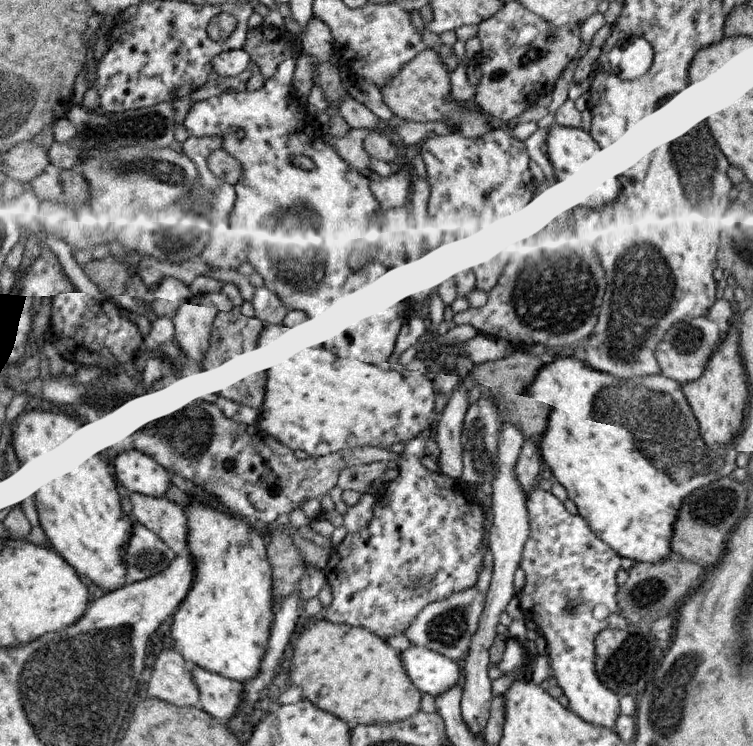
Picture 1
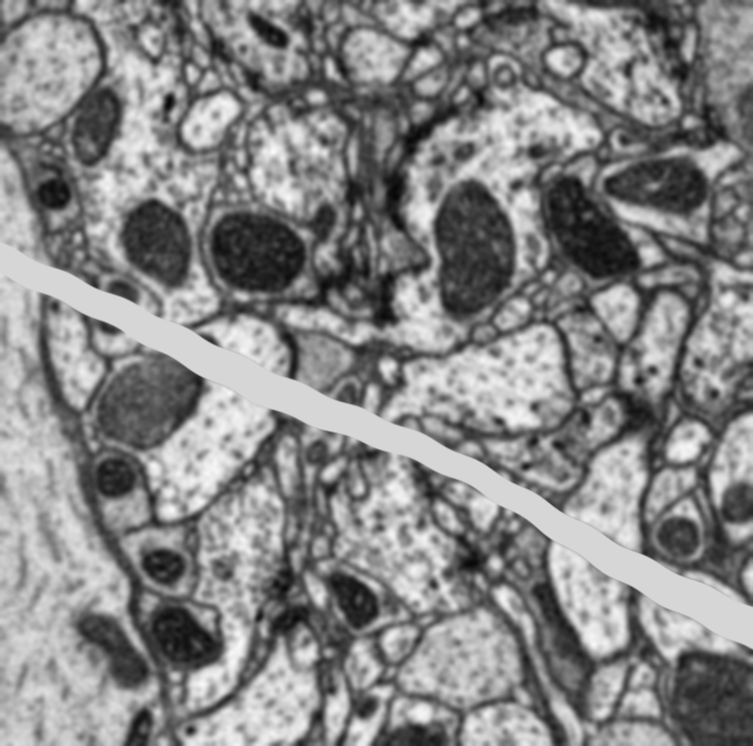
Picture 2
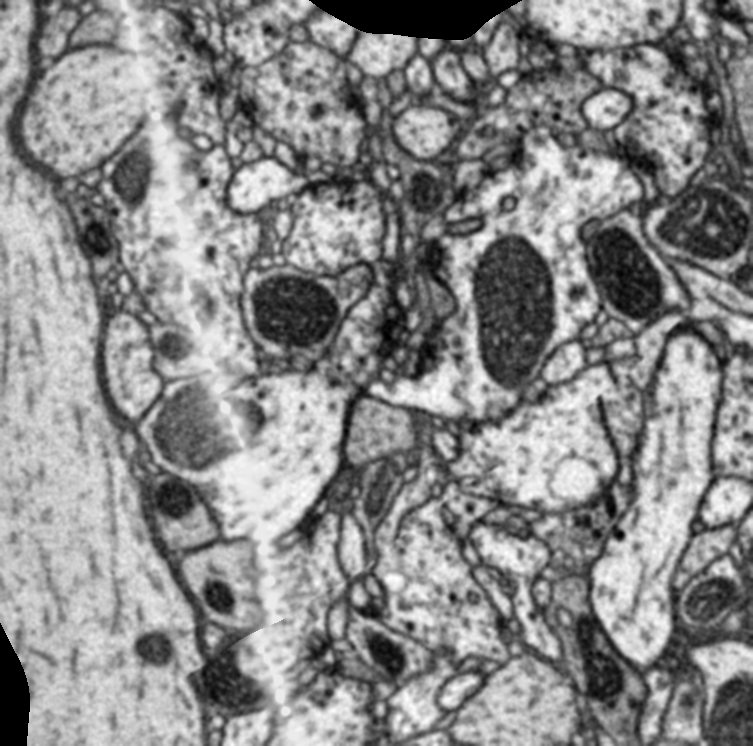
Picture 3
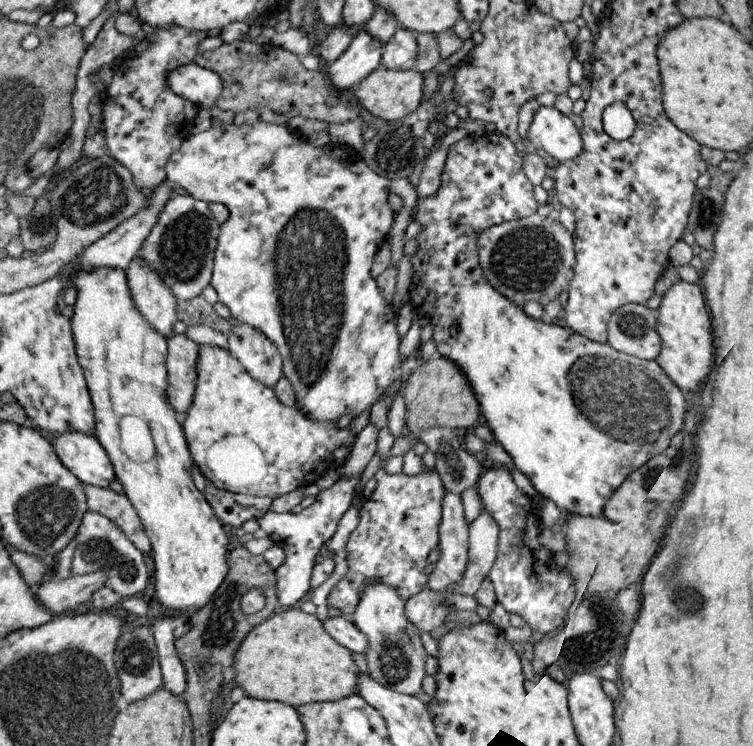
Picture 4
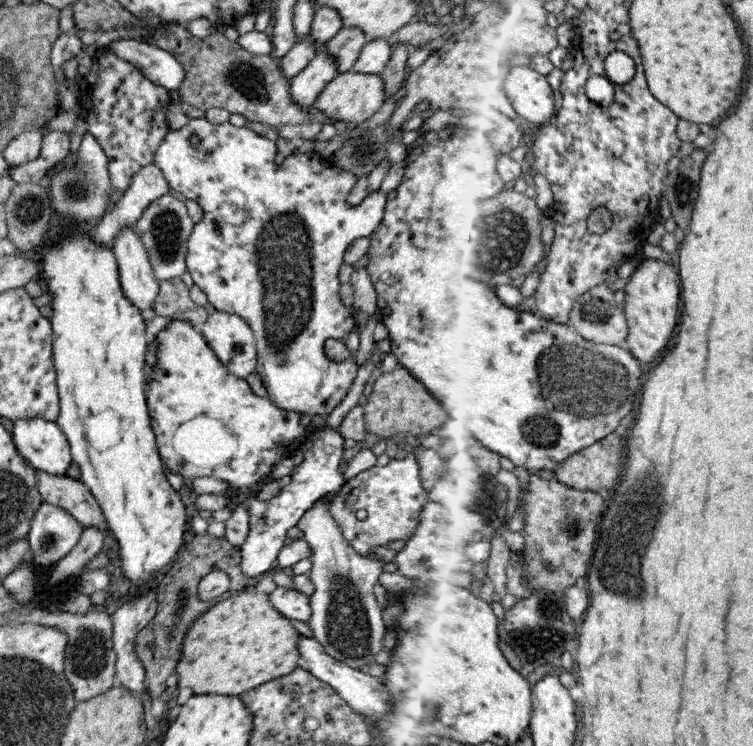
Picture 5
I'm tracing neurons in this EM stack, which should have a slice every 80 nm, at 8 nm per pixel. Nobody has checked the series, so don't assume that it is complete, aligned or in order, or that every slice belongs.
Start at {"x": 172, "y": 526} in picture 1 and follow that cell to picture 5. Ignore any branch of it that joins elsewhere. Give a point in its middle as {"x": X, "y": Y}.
{"x": 61, "y": 491}

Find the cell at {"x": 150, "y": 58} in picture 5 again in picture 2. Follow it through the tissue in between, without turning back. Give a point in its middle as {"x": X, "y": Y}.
{"x": 565, "y": 61}

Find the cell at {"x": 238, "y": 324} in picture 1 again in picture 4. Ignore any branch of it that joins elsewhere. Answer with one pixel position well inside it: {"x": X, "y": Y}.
{"x": 180, "y": 362}

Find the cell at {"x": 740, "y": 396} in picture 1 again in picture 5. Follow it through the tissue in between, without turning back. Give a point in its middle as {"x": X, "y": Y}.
{"x": 651, "y": 297}

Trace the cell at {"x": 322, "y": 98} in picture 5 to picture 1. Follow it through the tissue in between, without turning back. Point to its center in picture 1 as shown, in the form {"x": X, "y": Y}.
{"x": 419, "y": 92}

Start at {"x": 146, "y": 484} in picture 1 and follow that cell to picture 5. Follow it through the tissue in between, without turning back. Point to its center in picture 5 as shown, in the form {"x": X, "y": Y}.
{"x": 38, "y": 442}

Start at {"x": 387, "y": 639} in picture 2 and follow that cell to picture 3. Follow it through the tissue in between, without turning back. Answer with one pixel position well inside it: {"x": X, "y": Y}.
{"x": 463, "y": 686}

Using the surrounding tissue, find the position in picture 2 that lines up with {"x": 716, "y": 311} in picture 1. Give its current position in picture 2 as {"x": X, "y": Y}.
{"x": 79, "y": 264}

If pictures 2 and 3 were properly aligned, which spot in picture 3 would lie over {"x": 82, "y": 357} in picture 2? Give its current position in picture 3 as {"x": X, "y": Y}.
{"x": 134, "y": 382}

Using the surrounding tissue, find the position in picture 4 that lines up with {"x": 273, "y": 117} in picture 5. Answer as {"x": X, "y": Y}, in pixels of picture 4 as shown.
{"x": 306, "y": 114}

